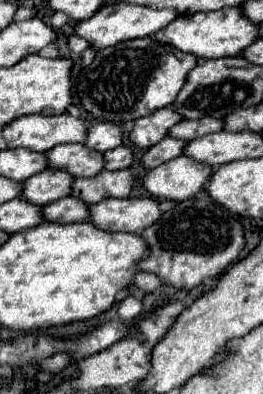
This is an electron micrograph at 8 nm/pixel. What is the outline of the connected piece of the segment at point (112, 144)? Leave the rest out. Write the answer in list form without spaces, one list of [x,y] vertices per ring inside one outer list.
[[[110,122],[94,124],[88,128],[88,138],[84,144],[94,150],[100,150],[100,152],[114,150],[116,146],[122,144],[122,130]]]

